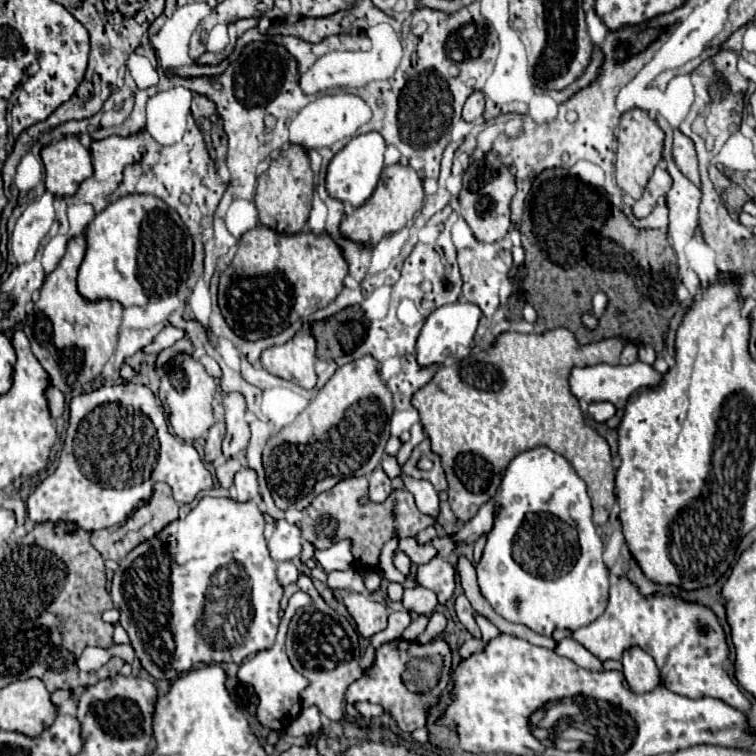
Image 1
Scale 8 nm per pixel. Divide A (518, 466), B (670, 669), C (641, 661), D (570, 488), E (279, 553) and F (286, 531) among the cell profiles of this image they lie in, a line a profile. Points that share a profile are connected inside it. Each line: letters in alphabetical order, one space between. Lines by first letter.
A D
B
C
E F

